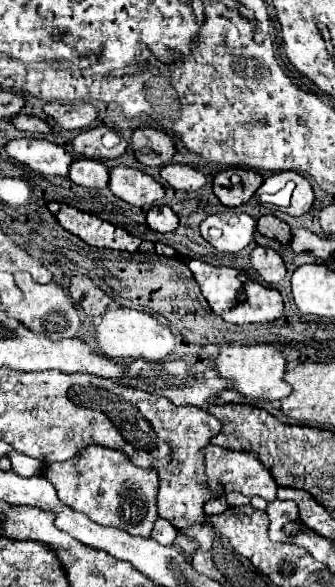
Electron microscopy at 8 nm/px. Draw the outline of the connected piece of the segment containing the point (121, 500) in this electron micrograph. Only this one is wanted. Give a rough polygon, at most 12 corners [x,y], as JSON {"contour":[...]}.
{"contour":[[90,444],[44,464],[66,506],[150,538],[158,472]]}

